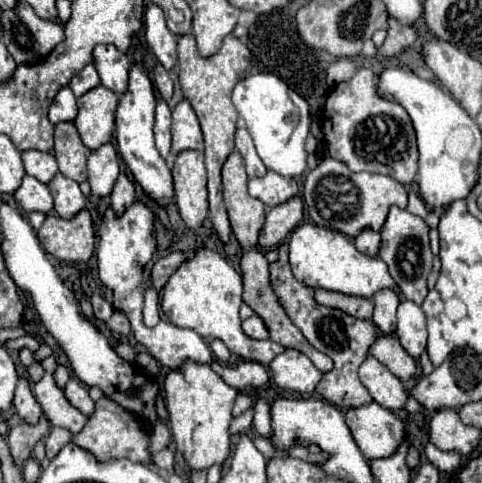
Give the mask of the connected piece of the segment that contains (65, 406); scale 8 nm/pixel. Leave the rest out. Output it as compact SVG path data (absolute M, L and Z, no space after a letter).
M54 355L46 357L42 361L42 367L46 369L46 375L42 377L42 381L38 381L34 385L34 395L38 399L38 403L44 409L44 415L50 419L50 423L54 427L64 427L68 429L72 435L80 433L82 427L86 425L88 417L82 415L76 407L70 405L70 401L66 399L64 391L58 389L58 385L54 383L54 367L56 367L56 358Z

